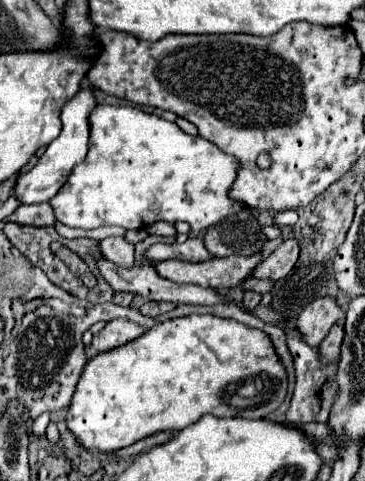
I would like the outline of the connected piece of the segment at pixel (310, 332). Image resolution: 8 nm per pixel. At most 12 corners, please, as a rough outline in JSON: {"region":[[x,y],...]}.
{"region":[[335,298],[313,300],[297,318],[297,332],[311,348],[345,316]]}

